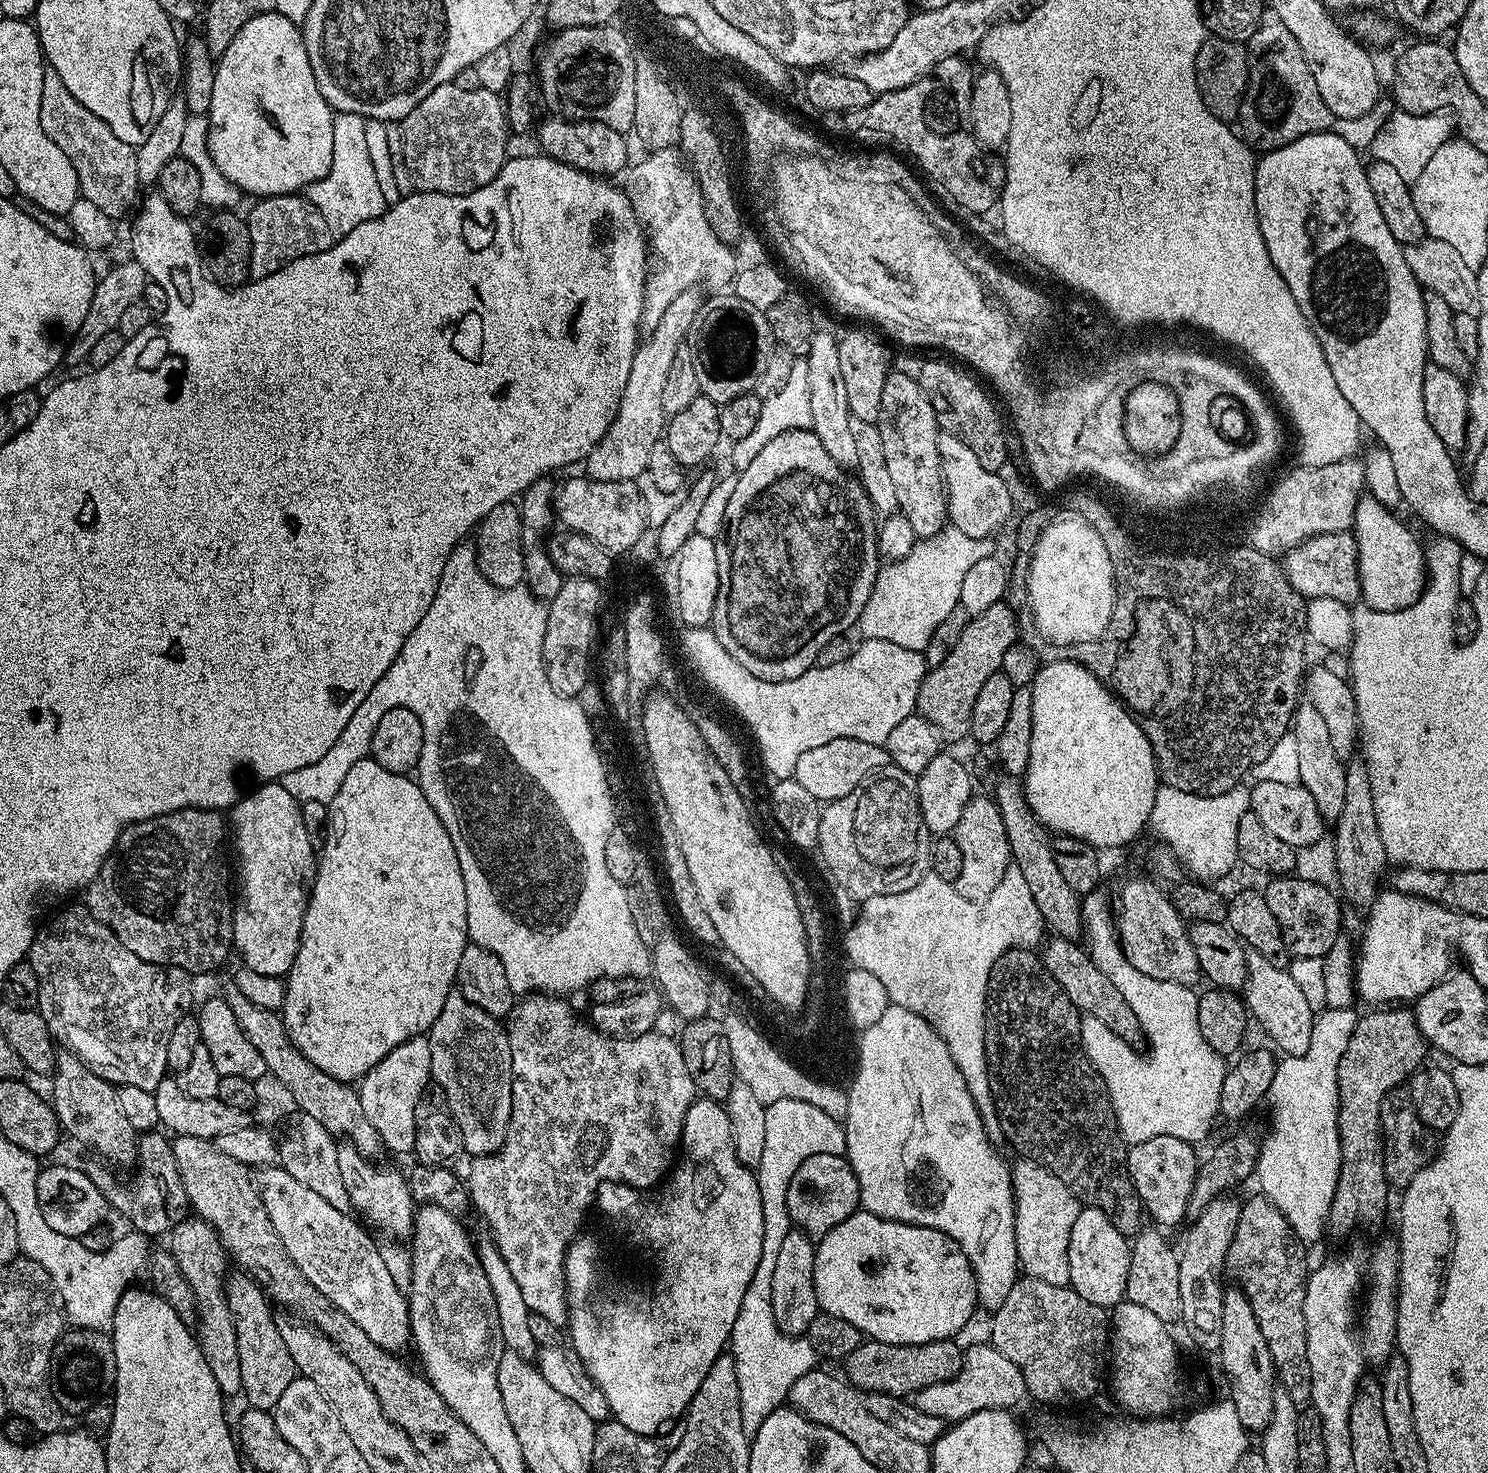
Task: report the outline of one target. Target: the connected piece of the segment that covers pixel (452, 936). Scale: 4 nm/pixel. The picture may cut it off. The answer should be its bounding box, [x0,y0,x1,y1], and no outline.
[282,758,470,1082]

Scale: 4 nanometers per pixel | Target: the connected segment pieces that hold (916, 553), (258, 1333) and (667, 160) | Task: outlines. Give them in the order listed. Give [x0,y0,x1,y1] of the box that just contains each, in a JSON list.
[[858,526,997,651],[224,1271,298,1412],[626,148,738,330]]

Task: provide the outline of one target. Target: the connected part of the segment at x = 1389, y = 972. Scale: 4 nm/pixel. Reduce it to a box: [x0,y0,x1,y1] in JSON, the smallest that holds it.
[1356,890,1458,1006]

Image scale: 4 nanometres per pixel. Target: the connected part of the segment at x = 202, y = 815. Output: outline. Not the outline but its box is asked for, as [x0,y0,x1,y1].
[86,808,234,972]

